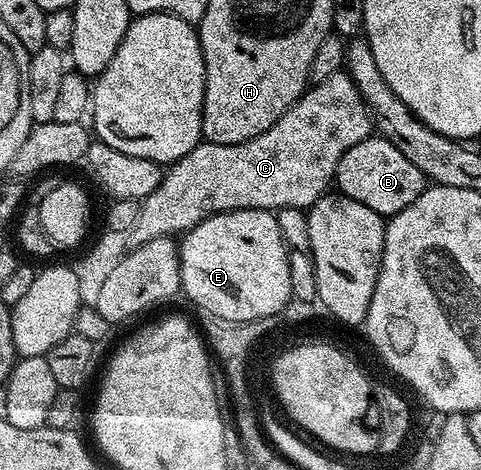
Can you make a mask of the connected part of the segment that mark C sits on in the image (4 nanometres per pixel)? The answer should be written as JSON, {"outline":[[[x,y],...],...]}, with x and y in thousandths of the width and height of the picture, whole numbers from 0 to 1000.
{"outline":[[[721,151],[686,157],[678,174],[651,177],[536,294],[493,306],[418,302],[395,328],[347,351],[328,404],[291,428],[287,464],[262,498],[264,517],[281,523],[320,515],[320,506],[364,504],[430,460],[491,443],[555,451],[578,443],[638,447],[692,398],[711,328],[775,281],[773,243]]]}

